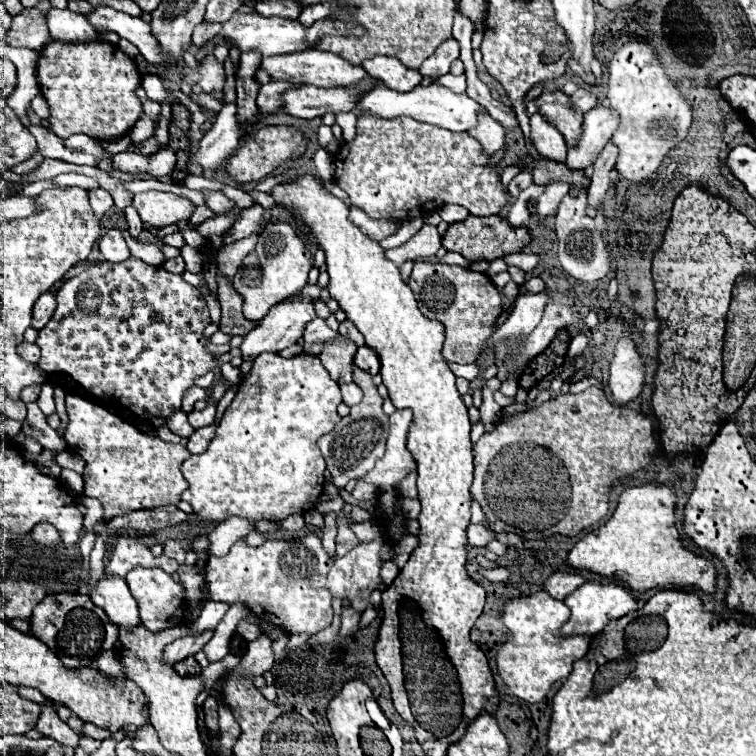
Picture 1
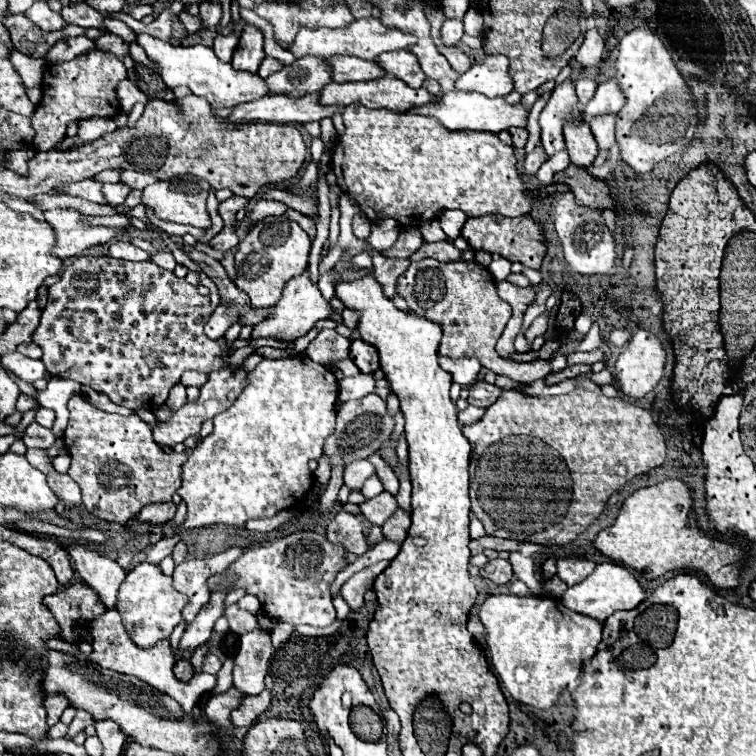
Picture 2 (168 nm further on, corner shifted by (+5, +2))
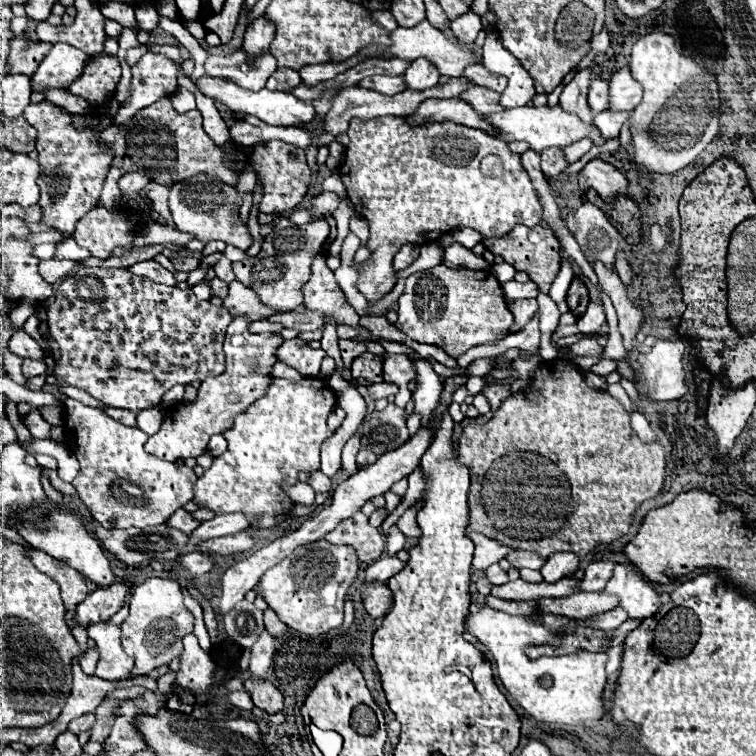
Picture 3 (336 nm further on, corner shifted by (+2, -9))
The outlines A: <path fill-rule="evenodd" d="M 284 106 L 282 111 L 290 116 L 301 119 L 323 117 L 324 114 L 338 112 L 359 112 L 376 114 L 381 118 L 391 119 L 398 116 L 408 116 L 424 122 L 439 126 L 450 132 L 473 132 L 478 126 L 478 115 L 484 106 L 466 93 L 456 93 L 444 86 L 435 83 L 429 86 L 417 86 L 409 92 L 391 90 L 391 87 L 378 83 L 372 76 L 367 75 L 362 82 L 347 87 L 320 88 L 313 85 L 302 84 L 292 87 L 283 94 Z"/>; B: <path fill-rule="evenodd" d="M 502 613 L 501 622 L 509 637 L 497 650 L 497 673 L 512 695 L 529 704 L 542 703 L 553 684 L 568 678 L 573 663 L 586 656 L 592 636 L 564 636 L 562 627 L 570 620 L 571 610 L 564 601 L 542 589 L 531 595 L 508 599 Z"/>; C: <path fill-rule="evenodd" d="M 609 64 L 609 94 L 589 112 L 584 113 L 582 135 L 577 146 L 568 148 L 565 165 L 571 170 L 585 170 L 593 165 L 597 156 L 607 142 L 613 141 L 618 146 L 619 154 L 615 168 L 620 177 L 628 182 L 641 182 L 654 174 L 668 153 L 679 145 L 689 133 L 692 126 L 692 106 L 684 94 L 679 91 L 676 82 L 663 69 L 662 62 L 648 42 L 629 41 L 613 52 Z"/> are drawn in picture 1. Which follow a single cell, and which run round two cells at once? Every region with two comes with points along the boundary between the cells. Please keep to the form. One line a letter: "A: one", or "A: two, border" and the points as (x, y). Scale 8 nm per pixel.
A: two, border (377, 82), (359, 97), (356, 105), (357, 111)
B: one
C: two, border (604, 97), (619, 117), (618, 124), (611, 136), (612, 140)

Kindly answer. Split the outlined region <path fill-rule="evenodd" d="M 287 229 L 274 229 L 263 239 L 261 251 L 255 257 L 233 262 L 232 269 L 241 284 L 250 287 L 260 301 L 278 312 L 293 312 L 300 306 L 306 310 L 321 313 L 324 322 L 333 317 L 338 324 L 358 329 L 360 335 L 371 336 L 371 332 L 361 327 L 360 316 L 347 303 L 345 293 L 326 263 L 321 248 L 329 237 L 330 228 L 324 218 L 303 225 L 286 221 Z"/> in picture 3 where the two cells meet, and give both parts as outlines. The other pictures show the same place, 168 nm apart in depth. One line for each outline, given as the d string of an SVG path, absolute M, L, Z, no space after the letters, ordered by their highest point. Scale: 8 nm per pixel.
M324 218L303 225L286 221L287 229L274 229L263 239L261 251L255 257L233 262L232 269L241 284L250 287L260 301L278 312L298 310L304 301L302 287L312 273L312 261L329 237L330 228Z
M318 253L312 261L310 279L302 287L302 295L304 296L302 306L306 310L321 313L324 322L333 317L338 324L354 327L359 330L360 335L371 336L371 332L361 327L360 316L347 303L345 293L341 290L333 274L333 270L327 266L324 254Z

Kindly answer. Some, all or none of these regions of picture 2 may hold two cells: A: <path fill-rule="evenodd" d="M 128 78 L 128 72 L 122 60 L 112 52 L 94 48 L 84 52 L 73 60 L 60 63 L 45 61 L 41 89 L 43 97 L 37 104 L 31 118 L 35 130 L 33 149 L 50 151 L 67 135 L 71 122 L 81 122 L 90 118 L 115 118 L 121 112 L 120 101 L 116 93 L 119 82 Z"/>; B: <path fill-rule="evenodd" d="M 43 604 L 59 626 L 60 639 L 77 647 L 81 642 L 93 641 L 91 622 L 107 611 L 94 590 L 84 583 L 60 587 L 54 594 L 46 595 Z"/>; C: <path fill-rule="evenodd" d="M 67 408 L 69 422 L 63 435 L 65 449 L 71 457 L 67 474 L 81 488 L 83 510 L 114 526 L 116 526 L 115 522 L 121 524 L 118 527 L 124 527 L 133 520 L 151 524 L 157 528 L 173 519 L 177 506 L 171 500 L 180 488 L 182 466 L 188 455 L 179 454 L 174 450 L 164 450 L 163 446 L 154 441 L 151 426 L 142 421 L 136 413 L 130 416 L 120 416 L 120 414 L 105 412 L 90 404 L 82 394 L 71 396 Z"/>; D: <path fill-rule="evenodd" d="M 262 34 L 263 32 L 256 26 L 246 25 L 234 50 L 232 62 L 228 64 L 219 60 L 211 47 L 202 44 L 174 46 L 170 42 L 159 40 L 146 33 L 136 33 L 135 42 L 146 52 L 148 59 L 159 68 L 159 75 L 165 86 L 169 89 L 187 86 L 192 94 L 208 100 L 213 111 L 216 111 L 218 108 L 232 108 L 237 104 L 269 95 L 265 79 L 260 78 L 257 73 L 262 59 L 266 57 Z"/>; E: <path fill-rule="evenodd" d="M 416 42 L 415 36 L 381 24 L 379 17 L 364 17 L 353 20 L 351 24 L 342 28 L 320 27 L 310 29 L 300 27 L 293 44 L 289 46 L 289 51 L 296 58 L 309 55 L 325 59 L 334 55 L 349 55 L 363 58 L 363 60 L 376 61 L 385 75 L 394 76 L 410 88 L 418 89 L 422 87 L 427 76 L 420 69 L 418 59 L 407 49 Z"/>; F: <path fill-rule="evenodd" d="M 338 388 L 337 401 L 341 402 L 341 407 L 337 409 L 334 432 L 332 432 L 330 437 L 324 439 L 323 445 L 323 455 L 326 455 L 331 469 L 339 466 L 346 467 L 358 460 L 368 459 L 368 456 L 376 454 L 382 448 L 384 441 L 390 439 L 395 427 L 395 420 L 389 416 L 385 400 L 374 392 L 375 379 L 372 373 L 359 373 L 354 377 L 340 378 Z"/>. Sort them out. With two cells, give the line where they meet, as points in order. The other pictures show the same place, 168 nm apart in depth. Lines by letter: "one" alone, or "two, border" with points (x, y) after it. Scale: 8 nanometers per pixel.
A: one
B: one
C: two, border (171, 501), (147, 503), (132, 519)
D: two, border (229, 62), (236, 69), (256, 73)
E: two, border (406, 49), (383, 51), (376, 60)
F: two, border (373, 392), (368, 392), (362, 397), (349, 399), (341, 403)

